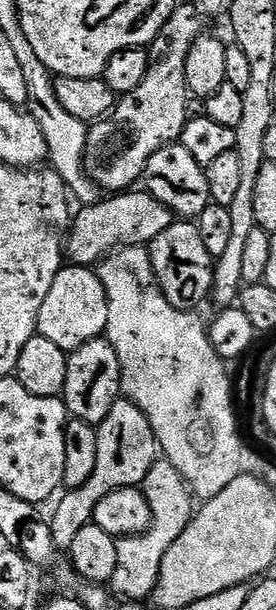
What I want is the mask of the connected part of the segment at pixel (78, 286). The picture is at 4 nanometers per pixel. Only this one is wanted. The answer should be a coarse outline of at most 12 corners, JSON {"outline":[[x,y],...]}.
{"outline":[[67,264],[40,306],[37,336],[67,355],[103,336],[108,295]]}

